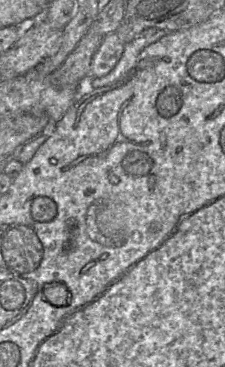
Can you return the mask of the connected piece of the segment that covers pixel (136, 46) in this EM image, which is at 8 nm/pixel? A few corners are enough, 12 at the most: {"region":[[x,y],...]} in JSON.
{"region":[[158,29],[126,43],[116,66],[107,75],[93,78],[99,88],[115,83],[135,66],[145,47],[172,32]]}

